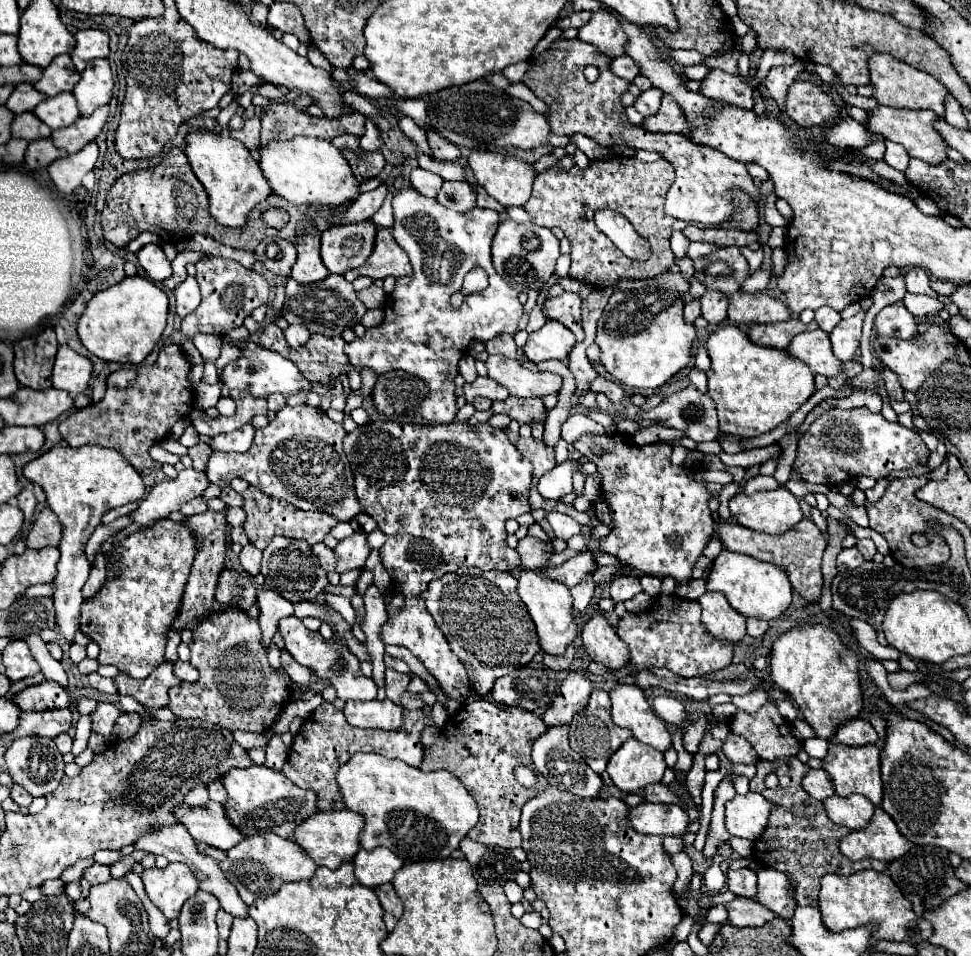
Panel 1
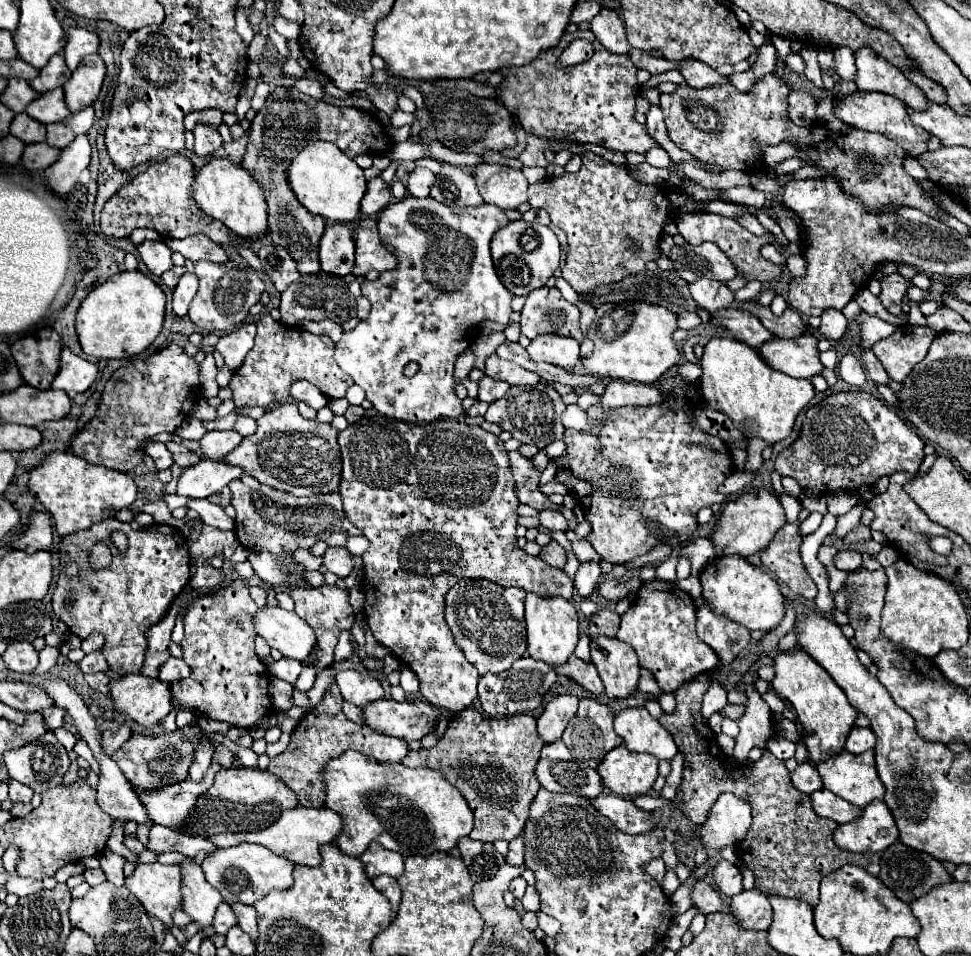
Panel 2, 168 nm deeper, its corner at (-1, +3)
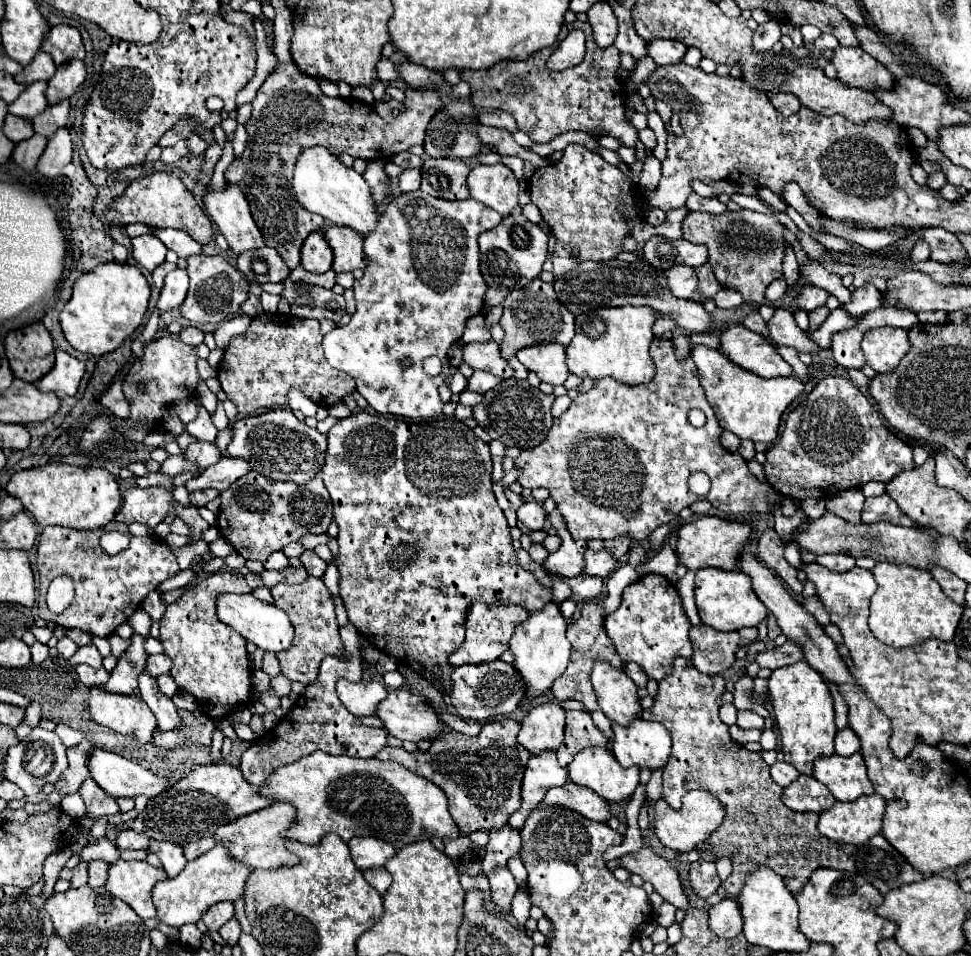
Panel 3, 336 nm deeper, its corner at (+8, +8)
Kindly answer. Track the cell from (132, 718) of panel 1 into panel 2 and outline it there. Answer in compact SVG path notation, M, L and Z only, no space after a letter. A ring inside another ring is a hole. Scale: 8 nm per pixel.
M122 724L116 730L104 730L102 732L102 746L106 750L106 754L112 754L114 750L118 750L128 738L130 738L130 728L126 724Z

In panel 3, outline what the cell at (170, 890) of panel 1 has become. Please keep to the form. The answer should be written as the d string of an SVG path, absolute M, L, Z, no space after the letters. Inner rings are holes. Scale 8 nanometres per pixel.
M117 859L109 865L109 877L105 889L117 899L125 901L141 919L155 917L155 905L151 901L151 889L157 881L167 879L163 869L151 867L147 861Z

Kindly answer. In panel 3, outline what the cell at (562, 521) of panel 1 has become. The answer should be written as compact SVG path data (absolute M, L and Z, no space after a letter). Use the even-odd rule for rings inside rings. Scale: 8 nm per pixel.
M537 501L523 503L523 505L517 509L517 519L523 521L527 529L543 529L543 523L545 523L543 505L537 503Z

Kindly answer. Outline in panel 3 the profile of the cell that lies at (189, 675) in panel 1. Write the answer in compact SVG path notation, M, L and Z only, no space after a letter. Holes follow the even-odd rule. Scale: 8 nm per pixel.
M149 655L147 657L147 671L153 677L159 677L161 673L169 673L171 671L171 659L167 655Z

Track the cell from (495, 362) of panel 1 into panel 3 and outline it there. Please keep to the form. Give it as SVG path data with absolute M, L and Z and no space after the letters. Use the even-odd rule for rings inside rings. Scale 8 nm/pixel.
M487 341L487 343L467 343L463 347L463 361L471 369L481 369L481 371L487 371L491 375L497 375L501 379L509 379L513 375L513 369L501 357L499 345L495 341Z

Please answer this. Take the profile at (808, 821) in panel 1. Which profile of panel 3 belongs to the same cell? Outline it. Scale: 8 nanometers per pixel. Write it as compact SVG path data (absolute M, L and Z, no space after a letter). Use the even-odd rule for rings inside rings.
M679 657L673 663L671 675L667 679L659 681L659 691L655 695L653 707L643 709L641 717L645 721L661 723L673 739L673 753L671 753L667 767L663 769L663 799L673 809L679 809L681 797L687 791L701 789L701 791L709 791L711 795L715 795L719 799L719 803L723 803L725 819L723 819L721 827L711 835L711 839L703 847L697 847L697 851L713 853L717 859L729 859L733 863L731 875L725 881L721 881L721 885L725 887L729 897L739 895L743 881L747 879L747 873L753 871L753 867L761 867L761 865L769 867L777 875L781 875L785 887L791 893L801 891L803 883L807 883L811 873L819 867L829 867L829 869L839 869L839 871L855 871L855 847L847 845L847 843L831 845L831 841L825 839L817 831L817 819L819 819L817 813L797 813L797 811L787 809L781 803L783 787L779 787L775 781L771 781L769 765L761 759L761 753L747 751L743 745L735 743L729 737L727 725L721 723L721 719L719 719L719 703L721 703L723 693L725 693L725 679L721 675L707 677L707 675L699 673L689 659Z

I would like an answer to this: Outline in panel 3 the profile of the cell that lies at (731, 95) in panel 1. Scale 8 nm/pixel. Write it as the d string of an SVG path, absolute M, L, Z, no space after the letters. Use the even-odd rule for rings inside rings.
M653 39L647 43L647 55L655 59L657 65L671 65L679 63L685 55L687 47L679 41L667 41L667 39Z

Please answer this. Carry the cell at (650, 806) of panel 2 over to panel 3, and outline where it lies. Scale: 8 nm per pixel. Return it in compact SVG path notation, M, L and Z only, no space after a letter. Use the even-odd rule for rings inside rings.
M691 791L691 793L685 793L681 809L671 809L671 807L667 807L667 803L663 799L659 799L655 803L653 829L655 829L657 839L665 847L683 853L683 851L691 851L699 843L703 843L721 825L721 821L723 821L723 807L715 799L715 795L711 795L707 791Z

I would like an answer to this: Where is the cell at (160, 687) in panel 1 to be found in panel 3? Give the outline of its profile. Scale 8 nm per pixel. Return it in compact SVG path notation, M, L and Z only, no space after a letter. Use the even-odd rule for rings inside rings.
M91 687L89 713L97 725L135 735L139 743L149 743L157 729L155 715L139 695L113 695Z

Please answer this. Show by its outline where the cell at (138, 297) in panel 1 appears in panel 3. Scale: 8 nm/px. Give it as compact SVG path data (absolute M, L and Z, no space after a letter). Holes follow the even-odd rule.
M105 263L83 273L75 285L69 303L61 311L63 335L75 351L101 357L115 351L141 323L149 303L149 283L141 271L127 263Z

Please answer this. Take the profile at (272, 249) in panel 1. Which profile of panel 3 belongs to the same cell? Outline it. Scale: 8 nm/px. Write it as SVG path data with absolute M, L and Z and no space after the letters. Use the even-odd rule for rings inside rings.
M261 247L239 255L237 269L255 283L283 283L283 279L289 277L289 267L271 247Z

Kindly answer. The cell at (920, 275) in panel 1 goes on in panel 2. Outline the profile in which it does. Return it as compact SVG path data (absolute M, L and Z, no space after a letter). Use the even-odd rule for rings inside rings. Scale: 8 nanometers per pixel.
M892 274L892 276L888 276L888 278L882 278L880 284L882 284L880 300L882 300L884 308L886 308L888 312L896 314L896 310L898 310L900 304L902 304L902 298L904 298L906 290L912 286L912 280L902 278L900 274Z

